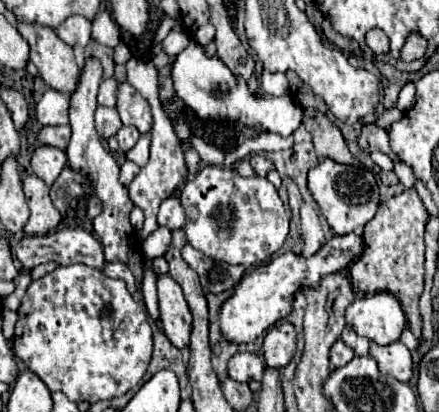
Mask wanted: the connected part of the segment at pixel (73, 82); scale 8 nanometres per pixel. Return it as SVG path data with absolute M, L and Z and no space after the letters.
M18 22L18 32L30 44L30 60L36 64L36 68L40 72L40 78L50 88L54 88L58 92L64 92L64 94L72 94L78 86L78 76L80 76L80 68L76 66L72 48L66 42L62 42L54 34L54 30L44 28L44 26L30 26L30 24L24 24L24 22Z

